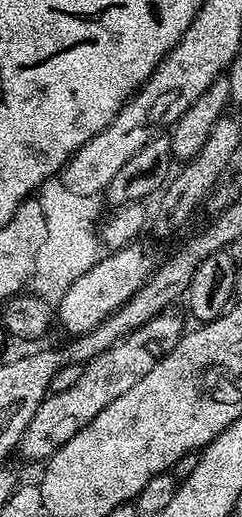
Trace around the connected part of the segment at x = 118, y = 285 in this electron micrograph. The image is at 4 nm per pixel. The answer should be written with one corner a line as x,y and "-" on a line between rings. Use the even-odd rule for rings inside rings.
130,244
119,250
106,253
99,262
84,272
59,301
61,322
65,325
66,335
76,336
95,328
108,314
113,314
145,283
151,273
149,258
137,247

